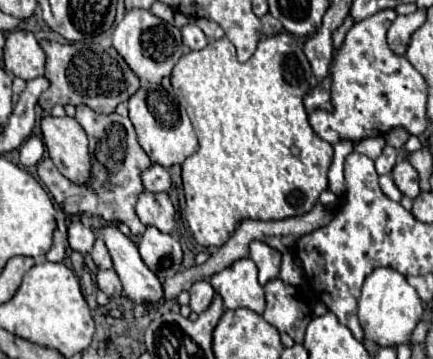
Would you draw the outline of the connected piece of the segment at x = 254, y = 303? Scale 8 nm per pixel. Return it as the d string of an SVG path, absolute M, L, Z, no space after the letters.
M251 258L237 260L221 274L215 274L209 282L215 292L223 296L227 308L249 308L257 314L263 314L263 286L257 282L257 266Z

